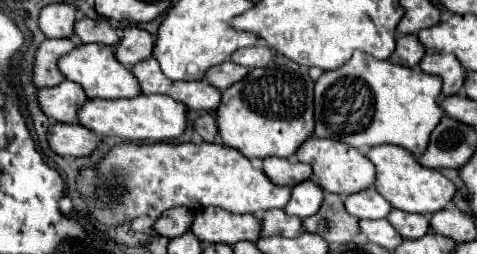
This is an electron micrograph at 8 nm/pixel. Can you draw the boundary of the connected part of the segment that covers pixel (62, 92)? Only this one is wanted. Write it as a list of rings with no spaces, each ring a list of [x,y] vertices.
[[[70,80],[60,82],[52,88],[42,88],[36,92],[40,110],[54,122],[72,122],[76,110],[86,102],[84,90]]]

